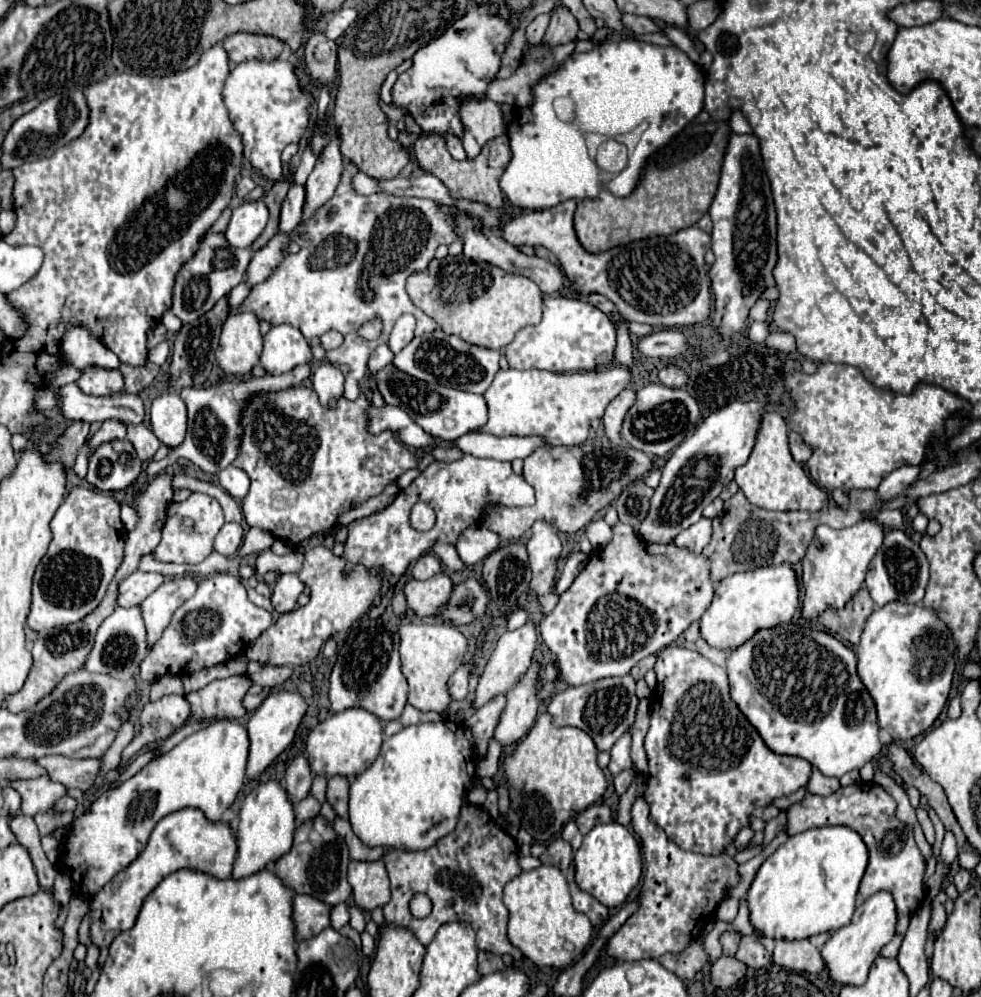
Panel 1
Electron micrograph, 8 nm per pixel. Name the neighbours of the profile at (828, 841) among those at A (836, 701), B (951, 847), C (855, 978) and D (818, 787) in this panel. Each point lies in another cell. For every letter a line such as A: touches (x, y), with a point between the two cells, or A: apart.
A: apart
B: apart
C: touches (849, 921)
D: apart

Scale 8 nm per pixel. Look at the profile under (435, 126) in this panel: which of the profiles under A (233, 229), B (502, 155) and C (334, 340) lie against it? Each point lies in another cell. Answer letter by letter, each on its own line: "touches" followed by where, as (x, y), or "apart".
A: apart
B: touches (438, 135)
C: apart

